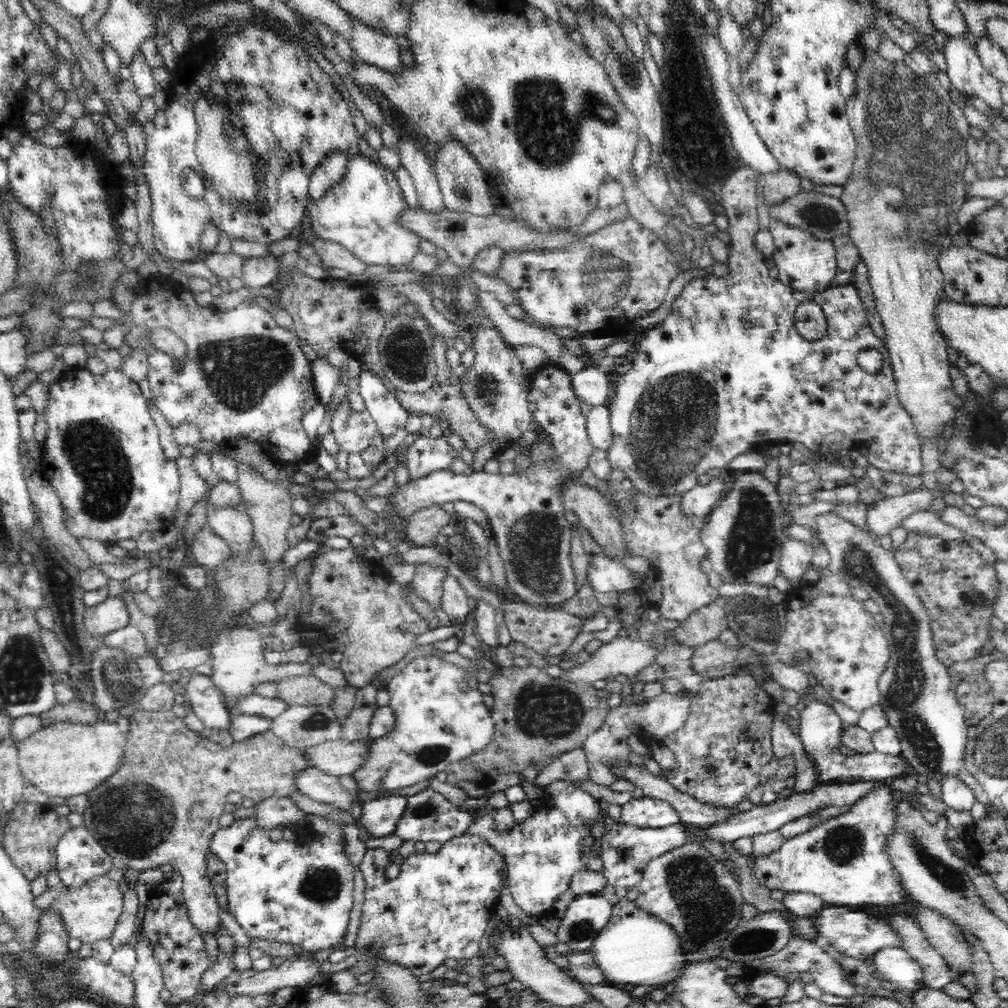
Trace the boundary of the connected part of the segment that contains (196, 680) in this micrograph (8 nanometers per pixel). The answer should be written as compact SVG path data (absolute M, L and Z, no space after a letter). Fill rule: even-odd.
M194 674L183 690L186 700L190 700L190 711L202 721L206 732L228 730L228 710L220 701L220 692L210 675Z

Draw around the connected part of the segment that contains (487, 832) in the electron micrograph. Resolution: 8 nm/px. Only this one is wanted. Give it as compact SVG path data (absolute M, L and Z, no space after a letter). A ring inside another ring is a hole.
M546 800L542 806L540 810L534 809L528 820L517 823L510 832L499 834L492 816L485 816L468 833L487 840L488 845L502 855L505 867L508 867L509 886L516 905L526 914L545 919L551 915L558 897L570 889L572 878L588 869L586 860L583 860L586 843L582 844L582 841L591 837L591 831L588 827L577 829L577 826L571 826L564 812L548 805Z

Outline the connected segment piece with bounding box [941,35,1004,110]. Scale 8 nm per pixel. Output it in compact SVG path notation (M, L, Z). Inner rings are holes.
M946 35L941 51L946 58L947 75L959 92L975 94L990 108L1001 110L1004 106L1001 84L984 68L974 44L968 44L966 37Z

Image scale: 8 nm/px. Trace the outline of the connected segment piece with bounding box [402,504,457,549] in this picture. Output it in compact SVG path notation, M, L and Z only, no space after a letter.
M440 504L421 508L409 516L409 522L404 530L402 538L412 546L439 546L436 543L436 536L440 530L450 522L456 522L455 514L450 514L442 509Z

